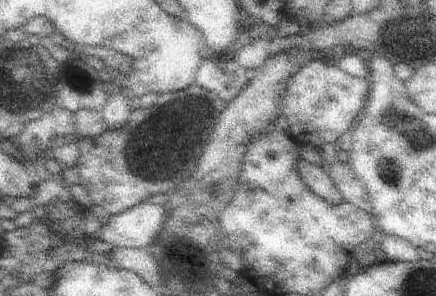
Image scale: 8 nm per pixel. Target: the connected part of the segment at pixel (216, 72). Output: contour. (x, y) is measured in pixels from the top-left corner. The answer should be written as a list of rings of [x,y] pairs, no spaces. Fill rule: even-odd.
[[[208,58],[198,70],[196,84],[214,92],[226,104],[230,104],[250,84],[250,80],[242,72],[242,66],[236,64],[236,60],[230,60],[224,66],[216,66],[216,62]]]

